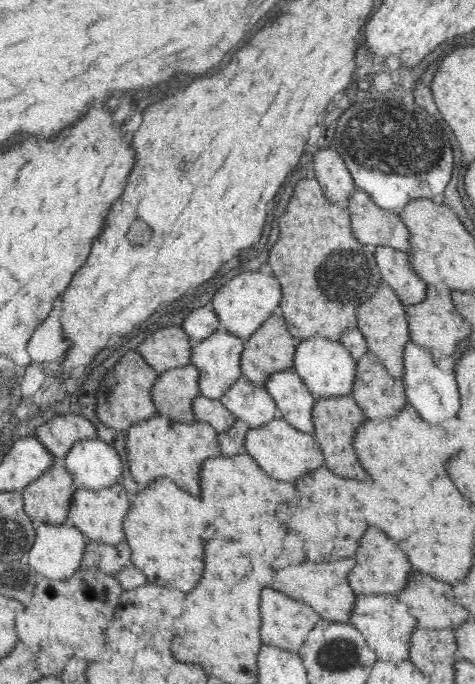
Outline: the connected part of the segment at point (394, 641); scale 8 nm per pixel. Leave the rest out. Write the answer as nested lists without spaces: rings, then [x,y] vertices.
[[[356,593],[347,620],[362,633],[364,642],[376,654],[376,658],[392,661],[409,659],[410,634],[418,624],[416,618],[410,614],[408,606],[401,603],[395,595]]]

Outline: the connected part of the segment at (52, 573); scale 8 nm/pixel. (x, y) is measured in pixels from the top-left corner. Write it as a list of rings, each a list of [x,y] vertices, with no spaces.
[[[64,522],[59,525],[42,523],[35,530],[35,542],[27,553],[27,564],[39,577],[60,581],[69,578],[83,567],[82,556],[88,544],[87,537],[74,525]]]

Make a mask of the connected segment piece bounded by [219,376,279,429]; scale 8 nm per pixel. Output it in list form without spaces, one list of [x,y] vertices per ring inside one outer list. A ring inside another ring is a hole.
[[[246,377],[238,378],[219,398],[227,411],[249,425],[249,429],[262,426],[278,418],[275,401],[267,395],[266,387],[255,385]]]

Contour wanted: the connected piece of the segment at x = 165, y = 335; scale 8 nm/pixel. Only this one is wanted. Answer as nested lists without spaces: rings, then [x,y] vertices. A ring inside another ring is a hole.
[[[172,324],[146,336],[136,350],[160,374],[190,364],[190,341],[182,326]]]

